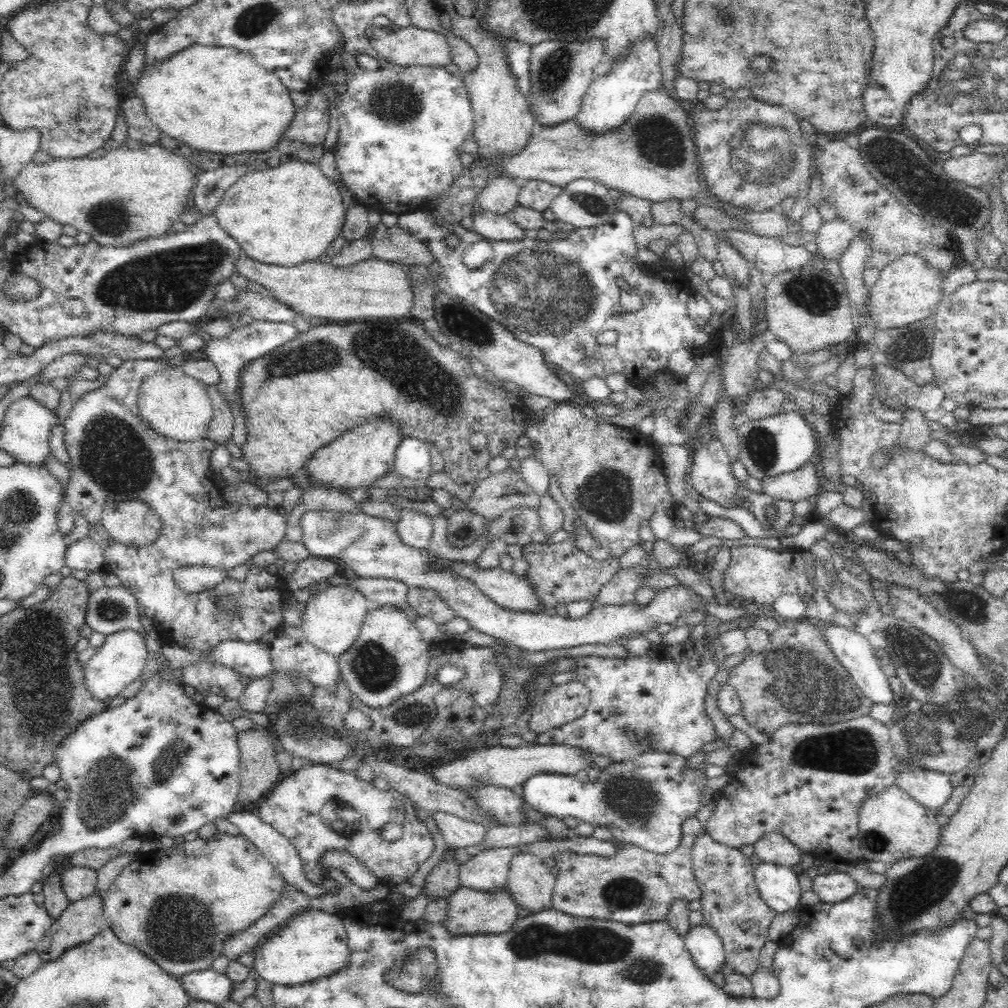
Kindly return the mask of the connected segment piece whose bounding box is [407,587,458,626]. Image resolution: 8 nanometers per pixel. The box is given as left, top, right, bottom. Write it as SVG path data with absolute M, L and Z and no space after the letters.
M410 587L407 592L407 605L418 615L429 617L439 626L458 617L454 609L446 604L446 601L440 597L440 593L434 589Z

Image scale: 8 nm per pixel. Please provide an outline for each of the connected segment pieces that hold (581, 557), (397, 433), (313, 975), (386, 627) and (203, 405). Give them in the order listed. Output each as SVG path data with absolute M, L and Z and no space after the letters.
M570 538L551 545L532 541L523 547L523 558L530 565L524 578L534 588L535 596L545 611L555 610L559 603L567 605L580 600L594 602L600 590L611 582L621 568L620 557L610 557L602 561L592 560L578 549Z
M381 416L366 418L366 420L362 420L360 424L354 424L350 430L342 432L338 438L330 440L326 446L317 448L310 454L310 458L307 459L308 468L306 471L310 475L310 483L341 489L340 491L342 493L344 492L343 488L370 487L370 484L372 484L376 478L380 478L380 476L386 472L390 472L390 470L394 468L394 454L402 438L400 425L391 418L382 418Z
M308 908L296 912L282 925L268 932L257 946L254 946L252 968L256 975L272 984L304 984L334 974L342 970L350 960L350 951L346 940L346 929L342 917L319 909Z
M393 605L373 606L366 614L358 639L336 656L339 674L364 705L385 708L423 686L430 660L428 645L404 610Z
M172 365L165 371L148 375L144 379L137 394L138 410L147 425L167 440L189 443L206 439L208 425L216 414L204 386L201 381L186 375L181 365Z

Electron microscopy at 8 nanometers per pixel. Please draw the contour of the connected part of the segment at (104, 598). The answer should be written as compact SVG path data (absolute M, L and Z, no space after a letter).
M102 586L90 592L85 624L97 632L110 635L124 630L143 631L136 598L124 586Z

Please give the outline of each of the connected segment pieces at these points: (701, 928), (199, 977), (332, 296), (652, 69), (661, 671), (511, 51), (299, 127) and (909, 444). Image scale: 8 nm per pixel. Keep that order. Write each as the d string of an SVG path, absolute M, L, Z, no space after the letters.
M705 921L692 925L683 936L686 948L692 955L694 964L698 965L708 976L725 966L725 950L718 933Z
M212 967L206 970L192 970L178 977L182 983L182 988L190 998L205 1000L208 1002L222 1004L228 1000L232 981L228 979L226 973L216 972Z
M246 253L240 254L234 272L247 278L249 281L261 284L262 288L269 290L270 294L280 302L291 306L297 314L306 317L324 318L324 320L338 320L351 322L361 319L371 320L372 318L400 318L406 316L412 308L412 289L410 279L404 272L404 265L389 263L378 260L376 257L368 257L366 260L350 264L350 266L334 266L332 263L322 263L317 260L306 260L302 264L294 266L280 266L252 260Z
M642 36L634 40L627 49L626 56L612 57L612 65L608 74L596 76L590 84L576 121L586 131L608 132L623 124L635 112L642 95L648 92L668 93L664 85L661 70L661 52L657 49L655 36Z
M707 636L687 639L684 643L673 646L660 646L650 650L647 655L626 658L583 656L576 662L576 680L581 680L590 689L591 702L582 716L562 726L550 728L539 734L538 744L568 744L581 746L597 755L608 756L610 763L629 761L647 752L666 752L680 755L687 759L697 753L707 742L717 736L714 725L704 707L708 680L718 672L718 665L710 653L711 642Z
M507 39L505 53L509 65L518 80L518 89L522 95L530 97L532 94L532 75L530 75L531 44L519 40Z
M325 92L311 93L312 97L306 106L297 110L284 130L285 139L323 145L330 122L328 100Z
M909 408L903 412L901 435L898 437L897 446L903 448L923 449L932 438L932 427L920 409Z

